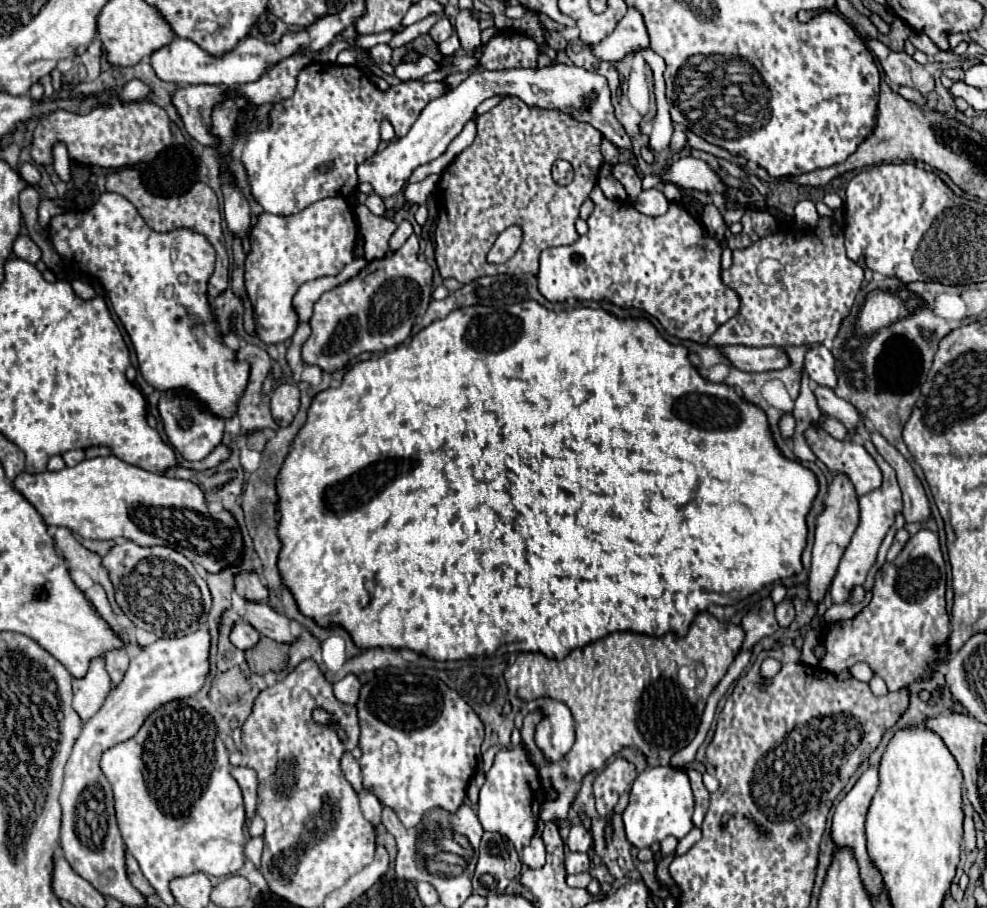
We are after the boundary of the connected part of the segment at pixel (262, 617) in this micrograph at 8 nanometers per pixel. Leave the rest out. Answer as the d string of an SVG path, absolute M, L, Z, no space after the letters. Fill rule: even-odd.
M247 605L247 621L265 637L277 641L277 643L295 643L295 635L291 633L291 621L273 611L269 605Z

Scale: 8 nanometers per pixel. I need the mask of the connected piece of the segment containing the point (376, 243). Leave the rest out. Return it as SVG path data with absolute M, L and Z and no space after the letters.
M357 205L353 209L353 213L357 215L359 233L361 233L363 241L365 241L365 245L363 245L363 249L365 249L363 257L367 261L381 259L389 251L389 237L397 229L395 221L387 219L387 217L373 215L365 205Z

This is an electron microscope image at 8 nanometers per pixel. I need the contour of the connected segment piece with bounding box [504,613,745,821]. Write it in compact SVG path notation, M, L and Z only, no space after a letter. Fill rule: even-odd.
M701 613L695 623L691 625L687 637L677 637L673 633L667 633L663 637L649 637L649 635L639 635L639 633L611 633L595 643L589 643L587 647L573 649L565 659L560 661L543 657L543 653L519 653L517 661L508 666L504 672L508 692L511 695L521 697L525 701L539 699L539 697L551 697L563 701L575 719L575 731L577 739L571 751L563 759L546 764L542 751L536 746L534 741L535 726L541 720L541 715L537 712L525 716L523 727L520 731L521 739L531 761L537 767L543 786L553 785L559 791L559 801L555 803L545 803L543 807L543 821L567 821L569 809L579 793L581 781L587 773L601 769L609 757L617 755L623 747L633 747L639 749L649 767L659 767L659 765L669 765L671 757L687 747L701 723L703 709L707 705L707 697L715 689L715 685L725 677L729 665L733 663L735 655L741 649L745 633L741 627L733 623L719 623L711 613ZM689 661L701 661L707 669L707 679L695 689L687 691L677 683L677 669L683 663Z

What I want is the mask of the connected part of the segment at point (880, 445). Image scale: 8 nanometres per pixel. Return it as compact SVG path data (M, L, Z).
M871 435L871 437L873 437L873 443L875 443L877 451L897 471L899 487L903 491L903 517L905 517L905 523L923 523L923 521L927 521L931 517L929 501L927 501L925 489L923 489L921 481L917 479L917 475L913 473L909 461L893 445L889 445L883 435Z

